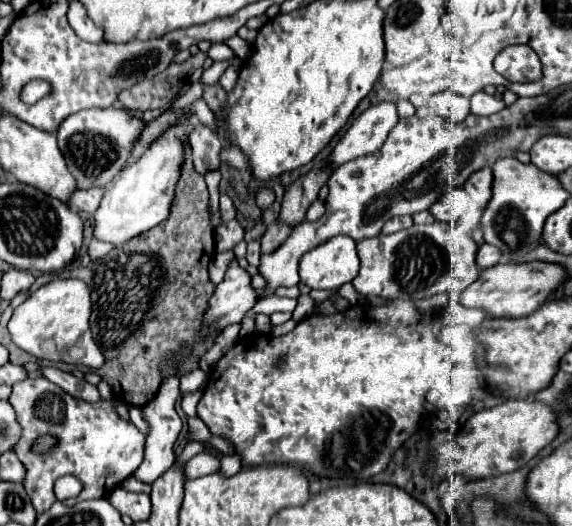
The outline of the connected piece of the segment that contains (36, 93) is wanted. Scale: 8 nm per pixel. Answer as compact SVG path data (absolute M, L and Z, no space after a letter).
M30 80L23 87L20 98L27 104L34 104L50 92L50 84L44 80Z

